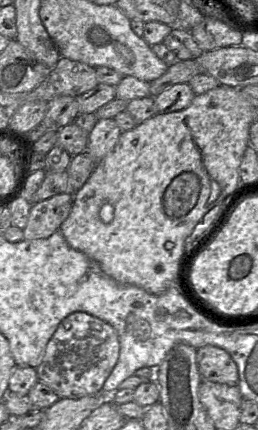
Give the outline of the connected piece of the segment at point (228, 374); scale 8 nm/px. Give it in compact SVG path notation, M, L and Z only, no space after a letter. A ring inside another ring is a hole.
M212 345L203 346L197 349L197 364L203 380L238 386L237 364L226 350Z

